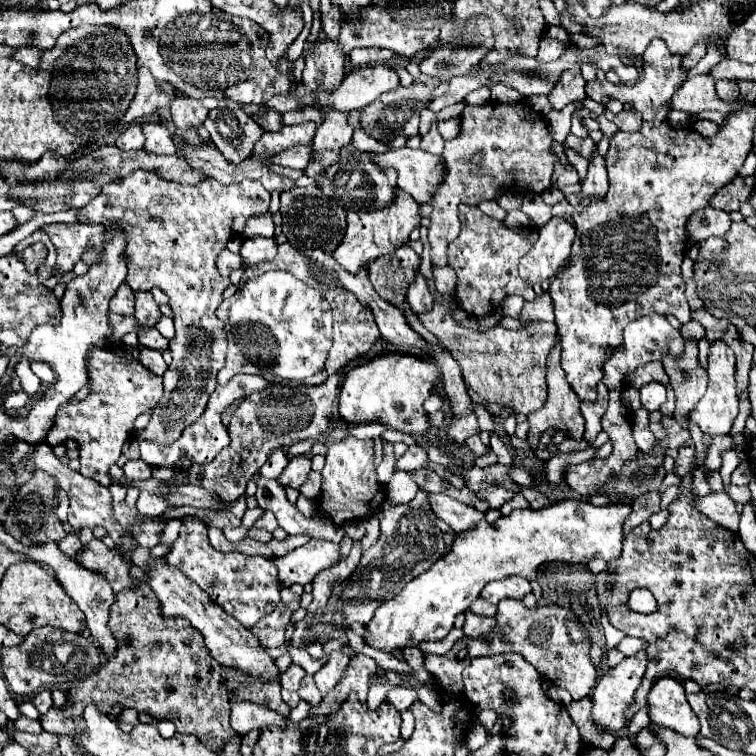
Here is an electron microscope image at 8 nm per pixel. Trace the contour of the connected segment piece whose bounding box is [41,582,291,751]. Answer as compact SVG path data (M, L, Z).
M146 582L125 587L115 595L115 605L111 605L107 625L119 645L115 657L69 689L67 697L75 701L69 709L49 709L41 717L43 731L75 737L77 733L83 733L81 713L85 705L95 703L103 713L107 713L111 705L119 701L125 707L135 707L137 711L147 711L159 719L175 723L179 733L207 737L217 751L223 749L233 735L229 725L233 703L253 701L275 709L283 717L291 711L281 697L281 681L259 681L259 677L219 665L211 657L201 633L191 629L183 617L165 619L161 615L159 599L151 593Z

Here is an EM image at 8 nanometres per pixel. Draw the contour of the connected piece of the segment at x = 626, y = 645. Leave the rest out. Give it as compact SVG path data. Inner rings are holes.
M625 637L617 647L619 647L619 651L627 657L627 655L631 655L631 653L637 653L637 651L645 649L647 643L645 643L643 639L637 639L637 637Z

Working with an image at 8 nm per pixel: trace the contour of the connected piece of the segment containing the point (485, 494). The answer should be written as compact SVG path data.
M487 487L487 489L479 491L477 497L485 499L489 503L489 509L499 509L505 501L509 501L513 497L513 491L503 489L503 487Z

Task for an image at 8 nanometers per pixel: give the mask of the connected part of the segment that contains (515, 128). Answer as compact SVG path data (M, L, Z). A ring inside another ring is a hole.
M487 103L487 105L467 105L461 113L461 133L445 143L445 163L447 163L447 175L443 183L439 185L437 193L433 195L433 213L431 213L431 225L429 225L429 245L431 245L431 261L433 267L445 267L447 265L447 245L459 235L461 223L457 219L457 207L459 203L479 205L485 199L493 199L495 193L501 189L509 189L509 183L515 189L525 189L531 193L543 193L551 187L551 175L555 171L557 155L551 151L551 135L547 129L547 123L541 115L537 115L529 105L501 105L501 103ZM475 151L483 153L483 167L469 163L471 155Z

